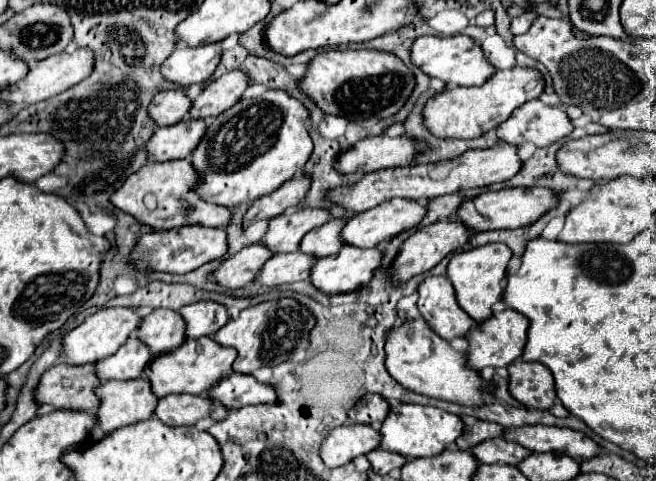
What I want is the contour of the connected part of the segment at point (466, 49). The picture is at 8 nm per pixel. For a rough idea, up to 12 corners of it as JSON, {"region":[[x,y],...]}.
{"region":[[467,35],[419,37],[411,63],[445,85],[493,73]]}

